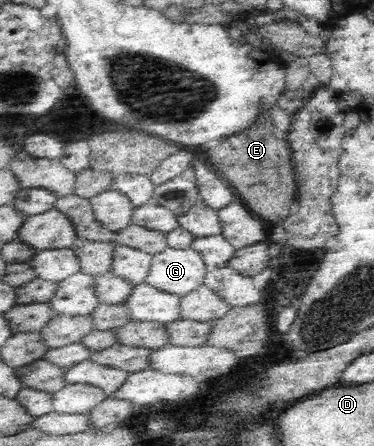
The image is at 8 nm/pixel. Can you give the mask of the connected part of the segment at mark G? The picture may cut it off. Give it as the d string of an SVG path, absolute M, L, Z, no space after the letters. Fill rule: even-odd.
M168 247L153 255L146 282L158 290L181 298L204 285L206 278L204 255L198 249Z

